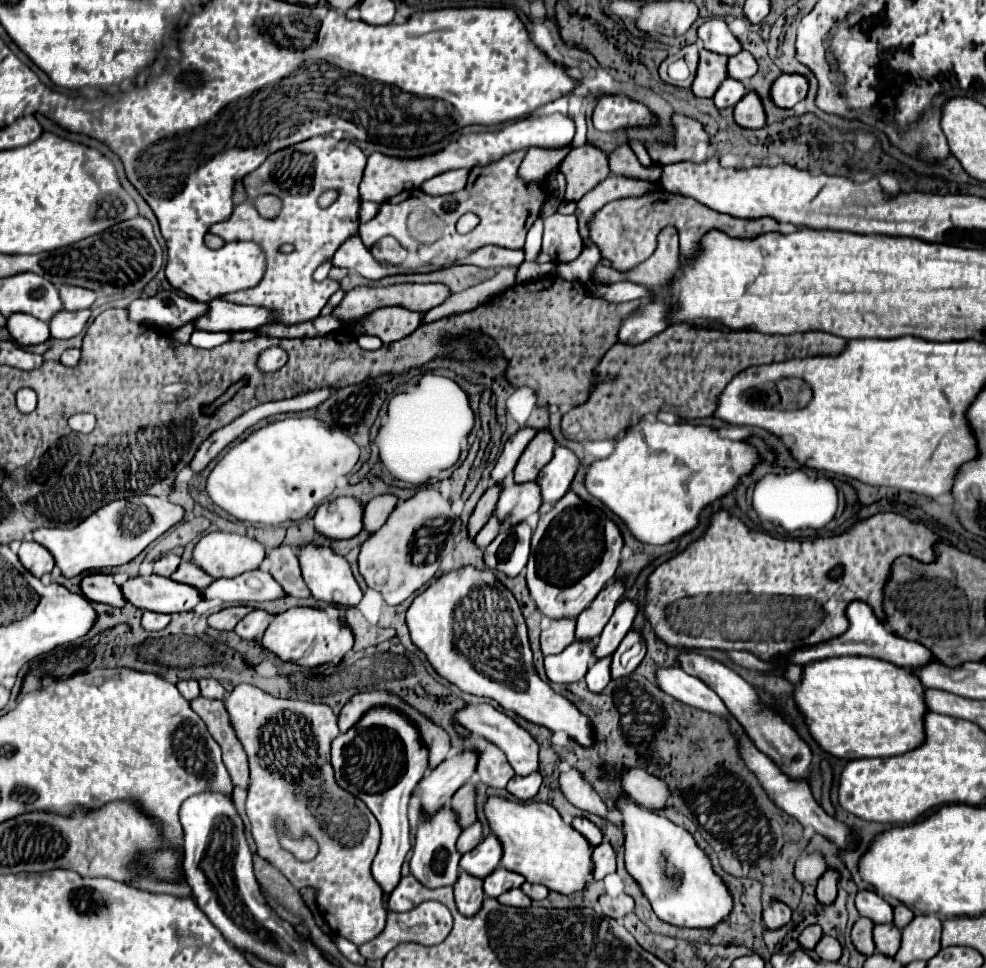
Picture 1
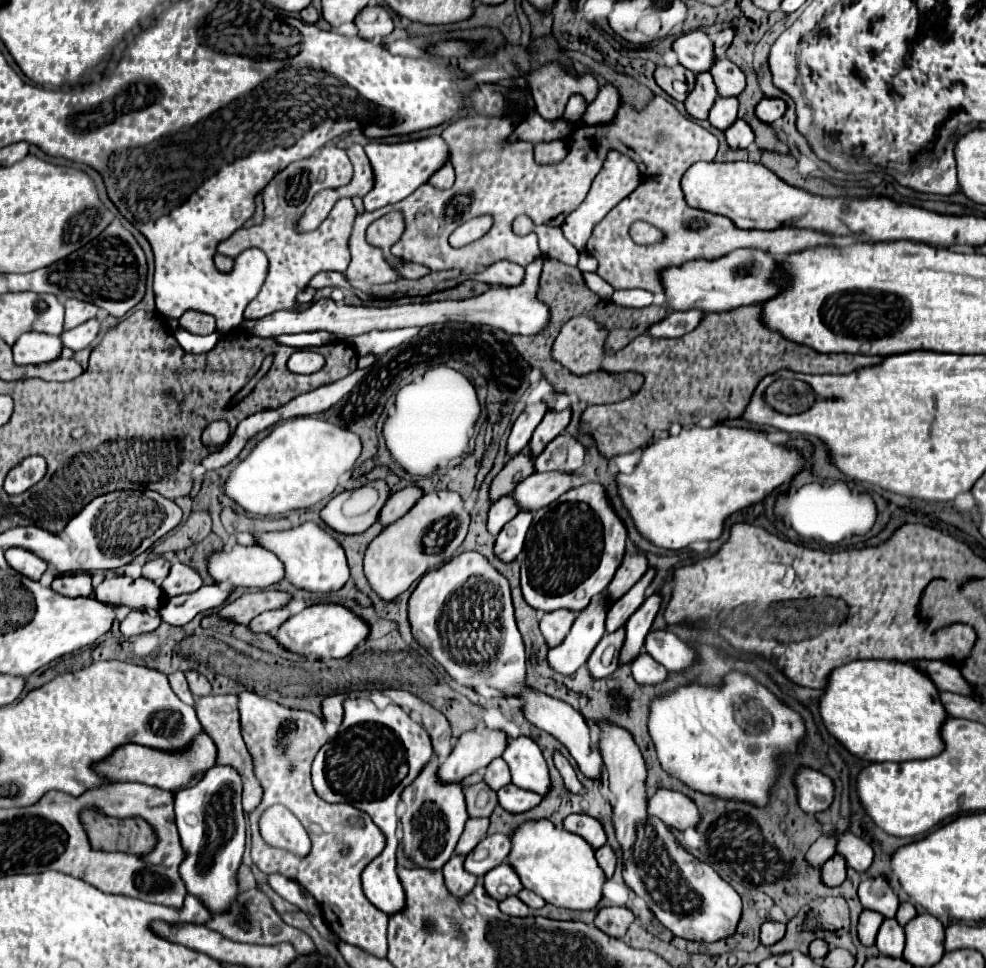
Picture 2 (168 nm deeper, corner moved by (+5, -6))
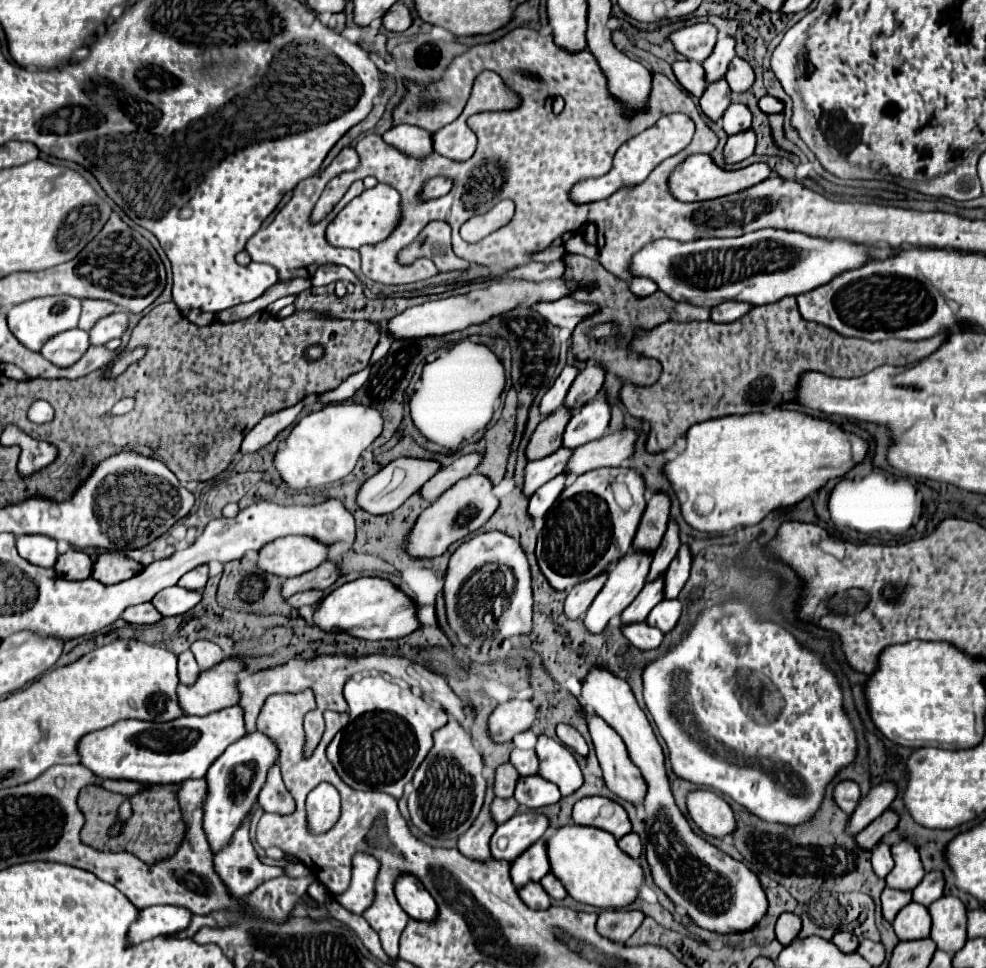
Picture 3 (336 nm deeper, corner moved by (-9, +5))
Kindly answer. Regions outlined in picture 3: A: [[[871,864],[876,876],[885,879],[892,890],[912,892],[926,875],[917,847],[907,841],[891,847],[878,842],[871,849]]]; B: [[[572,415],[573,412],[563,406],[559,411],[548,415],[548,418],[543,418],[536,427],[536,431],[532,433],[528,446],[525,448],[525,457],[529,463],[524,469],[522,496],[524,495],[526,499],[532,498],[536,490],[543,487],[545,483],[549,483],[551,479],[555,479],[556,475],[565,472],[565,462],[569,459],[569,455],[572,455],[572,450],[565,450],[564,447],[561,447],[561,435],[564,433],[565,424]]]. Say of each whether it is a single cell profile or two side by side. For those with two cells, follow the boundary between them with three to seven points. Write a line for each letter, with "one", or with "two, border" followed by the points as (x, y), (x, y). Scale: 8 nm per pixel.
A: two, border (891, 847), (890, 853), (893, 863), (884, 876), (885, 878)
B: two, border (560, 448), (542, 458), (528, 461)

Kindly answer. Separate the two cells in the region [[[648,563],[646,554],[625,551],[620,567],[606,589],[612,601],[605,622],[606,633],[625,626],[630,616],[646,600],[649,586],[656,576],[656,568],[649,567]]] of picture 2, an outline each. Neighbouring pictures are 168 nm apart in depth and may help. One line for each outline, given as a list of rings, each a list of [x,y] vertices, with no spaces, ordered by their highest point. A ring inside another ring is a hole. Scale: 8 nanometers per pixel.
[[[625,551],[620,567],[606,589],[609,600],[613,602],[624,596],[644,576],[649,567],[648,563],[646,554],[630,554]]]
[[[648,567],[644,576],[636,582],[624,596],[611,603],[611,608],[606,617],[606,633],[615,632],[625,626],[628,619],[646,600],[649,586],[656,576],[656,568]]]

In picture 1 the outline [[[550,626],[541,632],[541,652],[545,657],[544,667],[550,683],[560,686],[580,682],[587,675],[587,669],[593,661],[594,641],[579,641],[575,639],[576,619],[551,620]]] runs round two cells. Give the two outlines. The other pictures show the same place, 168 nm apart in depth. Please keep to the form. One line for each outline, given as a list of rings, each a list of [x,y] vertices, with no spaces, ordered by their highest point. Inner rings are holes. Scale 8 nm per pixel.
[[[576,619],[551,620],[550,626],[541,632],[543,656],[557,655],[575,641]]]
[[[576,639],[560,654],[545,657],[544,670],[550,683],[560,684],[562,687],[584,679],[594,659],[594,645],[594,641]]]

